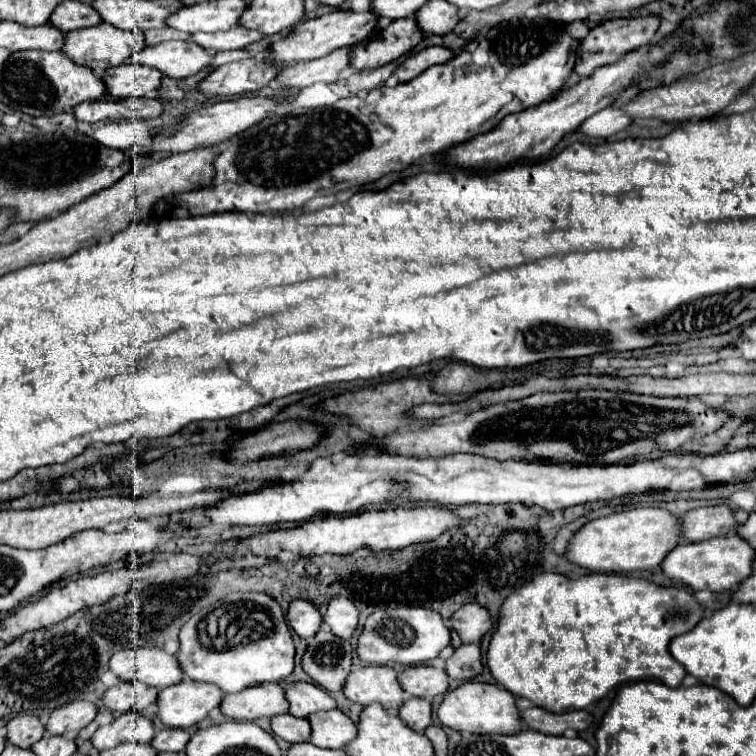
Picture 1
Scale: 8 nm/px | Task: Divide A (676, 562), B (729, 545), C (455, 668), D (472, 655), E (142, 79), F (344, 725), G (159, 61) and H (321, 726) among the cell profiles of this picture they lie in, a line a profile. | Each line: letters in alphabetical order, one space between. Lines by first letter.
A B
C D
E
F H
G

